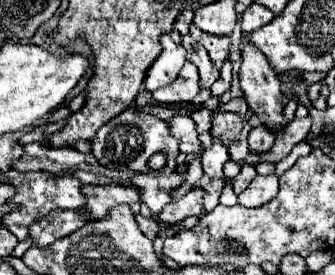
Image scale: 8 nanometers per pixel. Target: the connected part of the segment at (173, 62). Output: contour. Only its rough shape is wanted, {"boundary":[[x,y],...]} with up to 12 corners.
{"boundary":[[169,33],[163,51],[145,75],[145,89],[173,83],[185,63],[185,49]]}

